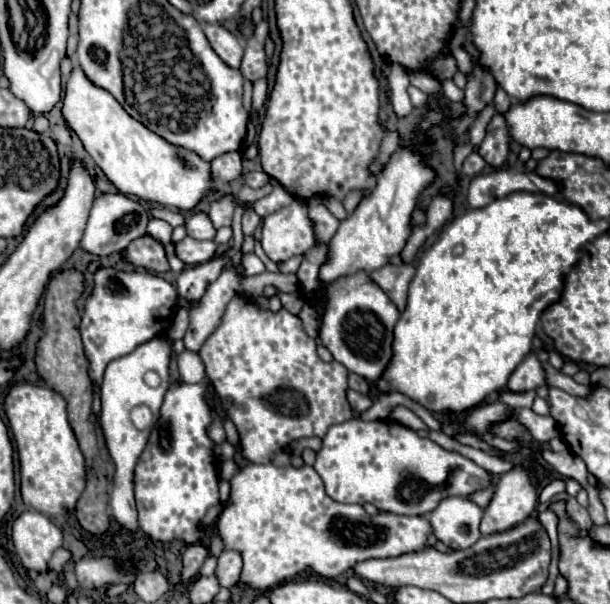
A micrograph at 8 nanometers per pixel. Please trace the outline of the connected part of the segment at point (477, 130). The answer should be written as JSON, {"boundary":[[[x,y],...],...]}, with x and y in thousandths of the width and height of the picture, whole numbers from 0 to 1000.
{"boundary":[[[803,172],[803,175],[797,175],[793,182],[790,182],[790,189],[780,195],[780,202],[774,205],[774,212],[770,212],[770,232],[774,232],[774,238],[777,242],[784,242],[790,232],[793,232],[793,225],[797,225],[797,209],[800,209],[800,202],[807,199],[807,192],[813,189],[813,182],[810,182],[810,175]]]}

